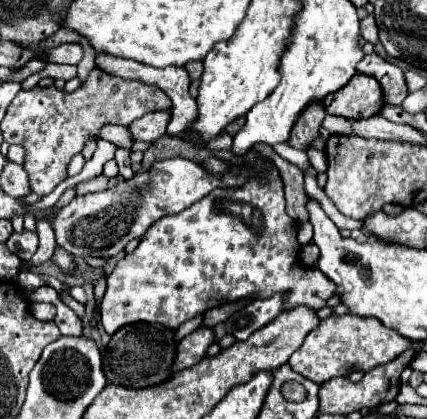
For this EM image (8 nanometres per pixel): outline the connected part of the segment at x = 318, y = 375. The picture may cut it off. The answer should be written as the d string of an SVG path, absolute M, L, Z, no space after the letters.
M353 313L331 315L323 319L319 329L311 331L303 345L291 355L289 365L315 383L323 383L331 377L349 375L349 371L371 371L377 365L389 363L399 357L411 343L395 329L385 327L379 319L359 317Z

